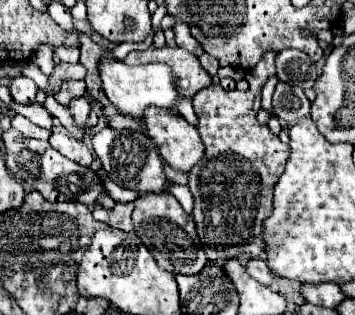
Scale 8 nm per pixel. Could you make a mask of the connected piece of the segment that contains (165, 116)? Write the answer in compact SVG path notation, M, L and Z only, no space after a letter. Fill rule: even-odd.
M146 109L144 123L148 135L158 145L160 155L174 171L190 173L204 157L204 143L198 129L188 125L176 111Z

